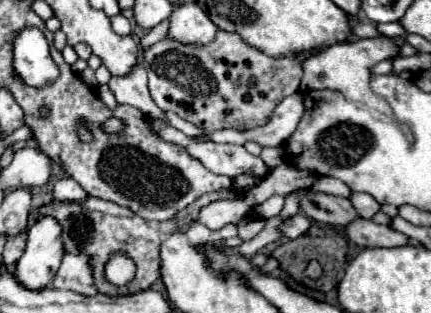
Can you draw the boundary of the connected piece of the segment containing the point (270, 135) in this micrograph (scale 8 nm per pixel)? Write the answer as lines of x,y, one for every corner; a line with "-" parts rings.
297,91
295,95
285,97
277,105
267,125
251,131
235,131
235,129
215,131
213,135
209,135
209,139
215,143
239,143
239,145
245,145
247,141
257,141
263,147
277,147
291,137
301,117
303,117
303,93

